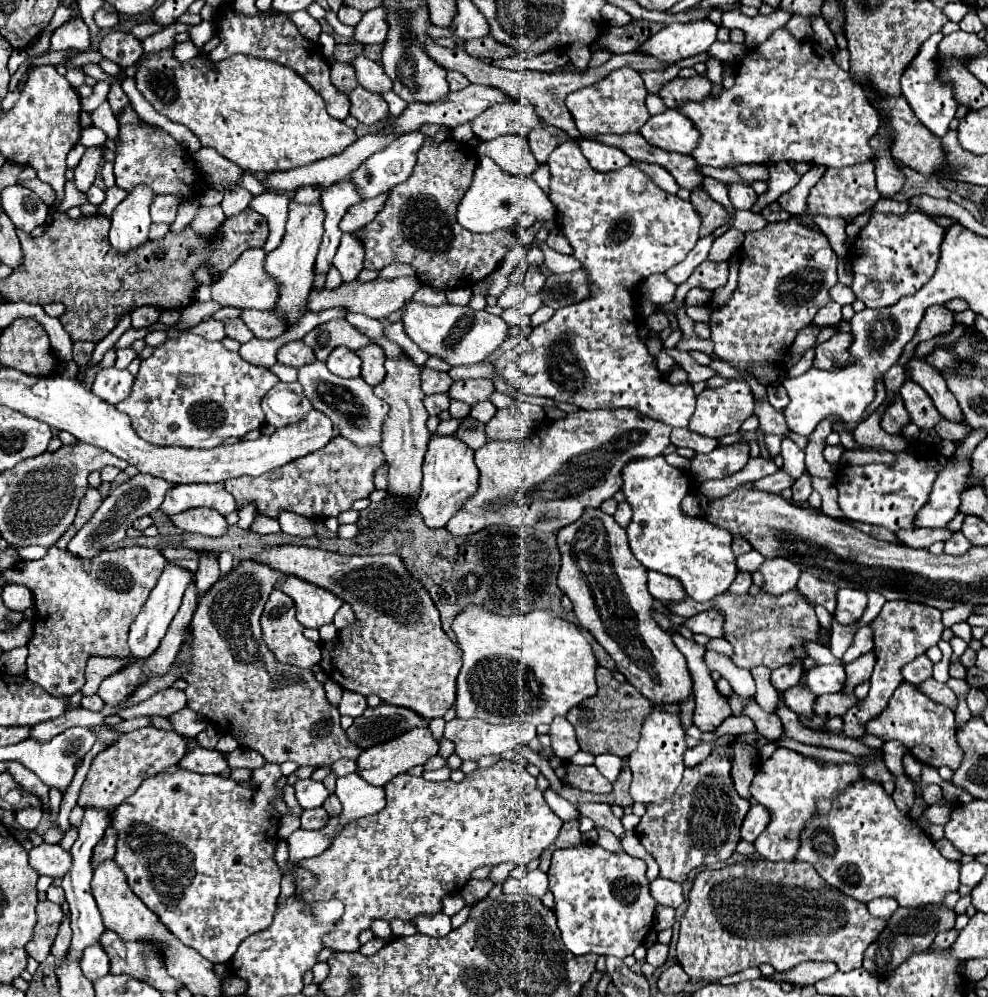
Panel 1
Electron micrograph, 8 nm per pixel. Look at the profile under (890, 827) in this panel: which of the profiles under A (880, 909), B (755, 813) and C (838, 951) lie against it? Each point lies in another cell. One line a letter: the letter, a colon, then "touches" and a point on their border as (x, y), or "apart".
A: touches (885, 896)
B: apart
C: touches (828, 883)

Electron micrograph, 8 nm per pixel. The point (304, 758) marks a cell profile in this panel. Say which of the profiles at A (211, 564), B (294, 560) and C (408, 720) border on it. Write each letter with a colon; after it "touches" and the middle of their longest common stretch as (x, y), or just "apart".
A: touches (209, 588)
B: touches (267, 565)
C: touches (352, 741)

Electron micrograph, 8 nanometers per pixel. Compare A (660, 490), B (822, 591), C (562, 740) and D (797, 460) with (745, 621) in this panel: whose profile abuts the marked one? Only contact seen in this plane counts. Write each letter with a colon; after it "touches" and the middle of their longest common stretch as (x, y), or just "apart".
A: touches (719, 594)
B: touches (805, 596)
C: apart
D: apart

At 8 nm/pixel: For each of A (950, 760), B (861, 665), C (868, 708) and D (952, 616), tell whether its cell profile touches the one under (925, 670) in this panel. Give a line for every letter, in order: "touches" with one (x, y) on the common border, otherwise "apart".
A: touches (911, 682)
B: apart
C: touches (908, 663)
D: apart

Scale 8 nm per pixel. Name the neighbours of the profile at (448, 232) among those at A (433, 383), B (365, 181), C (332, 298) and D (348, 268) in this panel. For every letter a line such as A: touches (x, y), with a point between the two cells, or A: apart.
A: apart
B: touches (413, 166)
C: touches (417, 279)
D: touches (364, 249)

